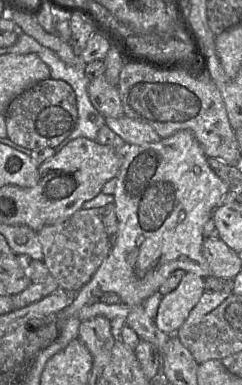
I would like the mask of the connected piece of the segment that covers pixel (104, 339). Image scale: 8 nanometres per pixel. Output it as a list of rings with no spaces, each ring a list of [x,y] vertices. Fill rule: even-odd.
[[[103,316],[85,320],[79,328],[79,338],[93,356],[110,350],[115,342],[110,321]]]

